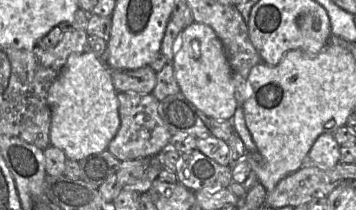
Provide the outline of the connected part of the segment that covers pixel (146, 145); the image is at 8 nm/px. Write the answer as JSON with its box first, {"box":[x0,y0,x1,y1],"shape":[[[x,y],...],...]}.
{"box":[108,93,171,161],"shape":[[[118,93],[120,127],[111,140],[108,150],[122,161],[155,156],[170,147],[171,134],[159,114],[160,101],[151,93]]]}

